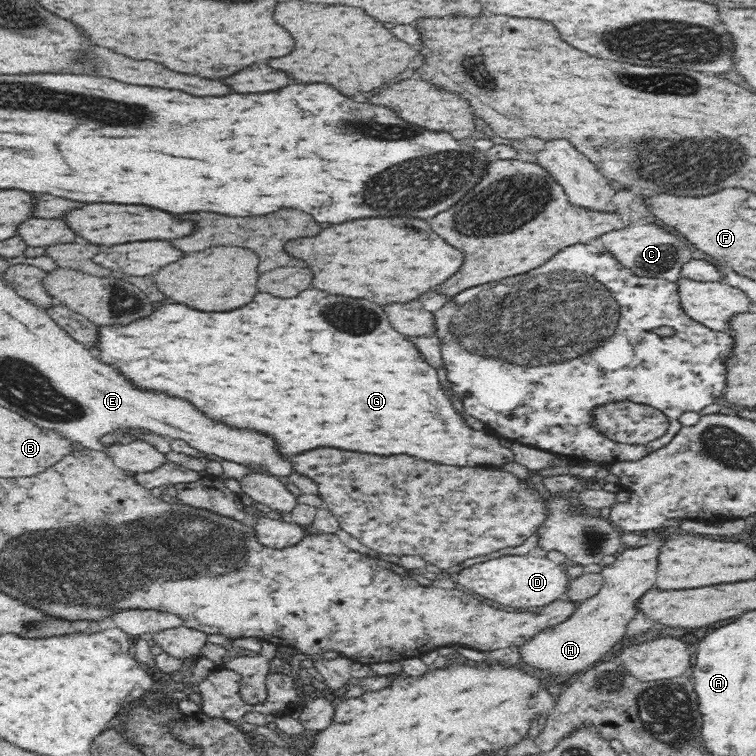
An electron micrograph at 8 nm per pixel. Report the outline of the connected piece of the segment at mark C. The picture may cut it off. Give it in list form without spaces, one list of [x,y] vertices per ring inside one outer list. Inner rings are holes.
[[[650,222],[644,225],[630,224],[600,235],[596,243],[610,253],[618,265],[630,271],[630,275],[640,278],[659,278],[675,283],[680,278],[682,265],[692,259],[688,246],[678,236]]]

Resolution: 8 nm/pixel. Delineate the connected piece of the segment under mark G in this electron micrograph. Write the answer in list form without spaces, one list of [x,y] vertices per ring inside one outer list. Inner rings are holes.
[[[316,288],[302,290],[296,298],[274,298],[270,294],[258,292],[254,300],[238,310],[232,312],[200,312],[192,310],[182,304],[164,304],[158,310],[154,310],[146,318],[136,318],[130,324],[106,324],[96,325],[98,328],[98,340],[92,348],[94,358],[106,366],[116,368],[132,386],[144,392],[152,394],[166,394],[170,398],[180,398],[190,402],[198,412],[202,412],[208,420],[218,422],[222,426],[228,426],[232,430],[252,430],[258,434],[264,434],[274,440],[278,454],[284,458],[296,456],[314,448],[340,448],[350,452],[364,452],[364,454],[376,454],[376,456],[392,456],[392,454],[410,454],[422,460],[434,460],[450,466],[478,466],[488,464],[490,468],[499,468],[503,463],[512,461],[512,451],[509,445],[503,444],[499,438],[484,434],[480,430],[472,430],[464,424],[464,420],[456,414],[446,394],[440,390],[438,374],[426,366],[418,354],[418,350],[404,340],[402,334],[394,332],[386,314],[382,312],[382,306],[360,300],[360,298],[346,298],[346,296],[332,296]]]

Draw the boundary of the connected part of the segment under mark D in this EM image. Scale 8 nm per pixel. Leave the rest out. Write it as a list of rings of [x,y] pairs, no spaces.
[[[529,555],[492,558],[487,562],[464,568],[455,577],[459,581],[458,587],[477,594],[481,599],[490,599],[498,605],[517,609],[544,607],[563,599],[571,579],[565,568],[547,557]]]

